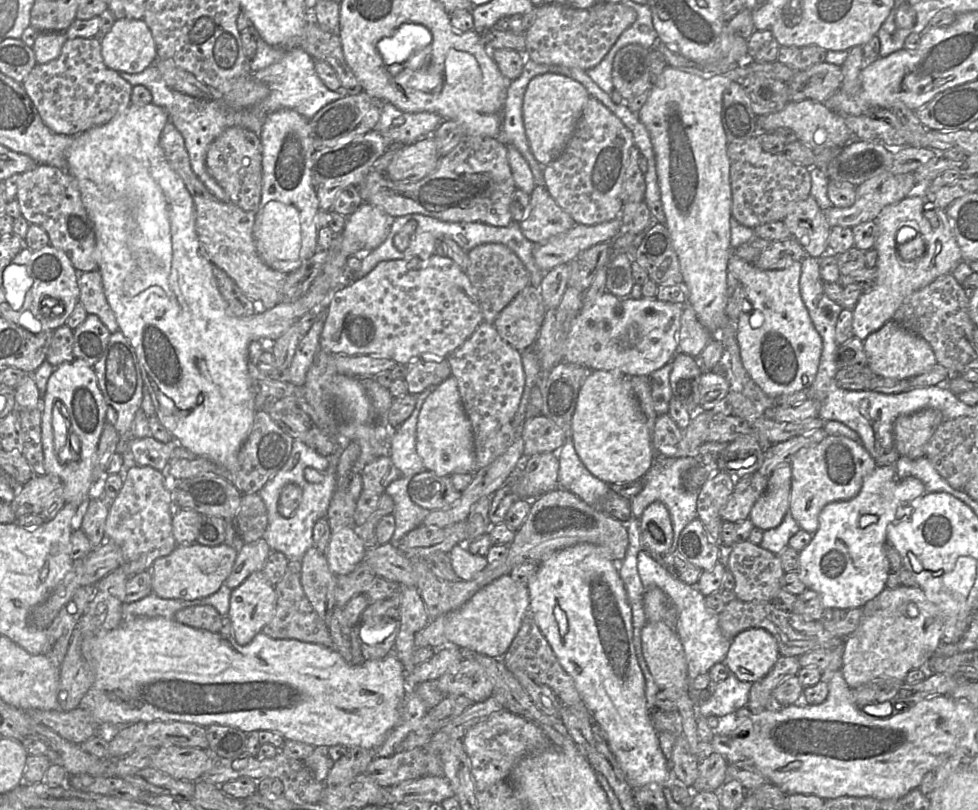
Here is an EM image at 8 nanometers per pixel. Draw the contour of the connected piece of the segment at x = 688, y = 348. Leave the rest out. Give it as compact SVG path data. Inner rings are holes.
M685 303L678 335L679 352L697 357L712 339L709 330L699 321L694 308Z

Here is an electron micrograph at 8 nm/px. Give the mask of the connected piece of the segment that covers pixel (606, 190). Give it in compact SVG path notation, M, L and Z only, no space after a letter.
M589 97L566 147L554 161L543 168L542 185L576 225L591 226L612 221L619 217L624 204L621 199L622 184L633 146L632 132L604 104L594 97Z

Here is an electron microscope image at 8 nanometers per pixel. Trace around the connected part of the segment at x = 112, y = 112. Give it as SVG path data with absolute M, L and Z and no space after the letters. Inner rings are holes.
M93 37L93 38L74 38L74 39L68 39L61 50L60 55L47 63L44 64L36 64L35 67L32 69L32 71L29 73L29 75L26 77L26 79L22 82L22 85L33 102L34 106L36 107L43 123L49 128L49 130L55 134L62 134L62 135L76 135L78 133L84 132L85 130L98 126L101 124L104 124L108 121L110 121L115 115L117 115L119 112L124 110L127 106L129 106L130 103L130 97L133 86L123 79L117 71L114 71L112 69L109 69L103 61L102 53L101 53L101 40L99 37Z

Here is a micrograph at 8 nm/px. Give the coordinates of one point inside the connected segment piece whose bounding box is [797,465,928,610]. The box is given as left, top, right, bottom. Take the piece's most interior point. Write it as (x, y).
(846, 563)

